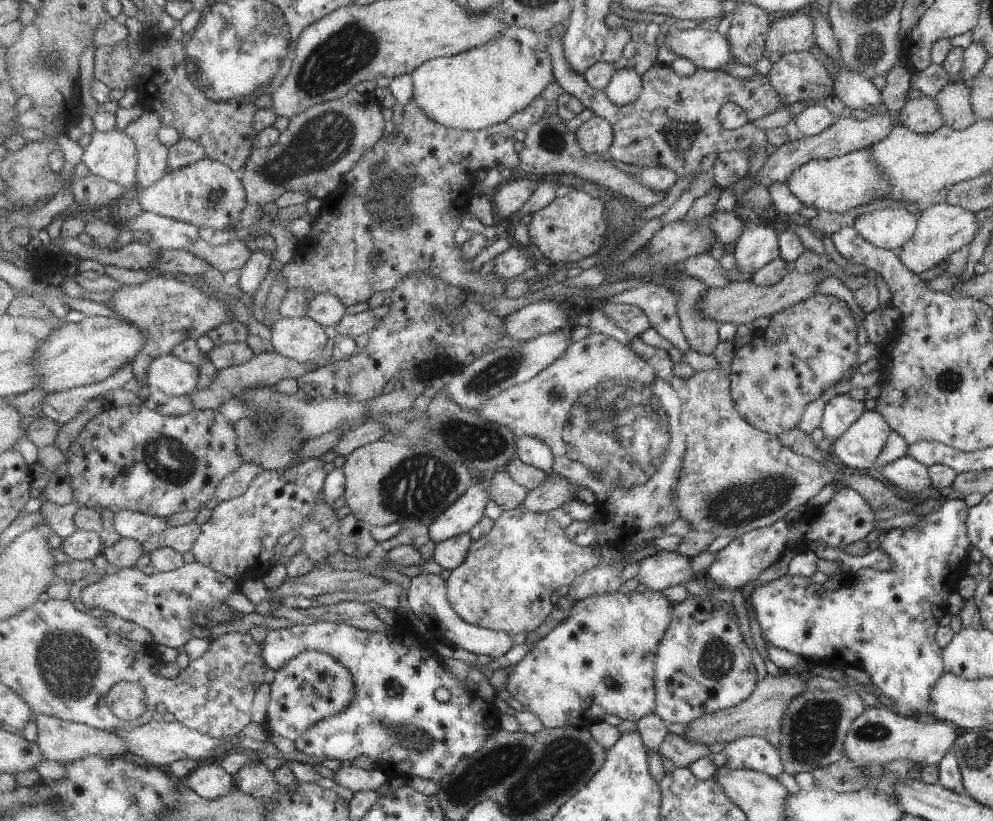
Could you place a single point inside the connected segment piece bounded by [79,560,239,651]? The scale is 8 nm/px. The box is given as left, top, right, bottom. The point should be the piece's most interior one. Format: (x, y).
(164, 603)

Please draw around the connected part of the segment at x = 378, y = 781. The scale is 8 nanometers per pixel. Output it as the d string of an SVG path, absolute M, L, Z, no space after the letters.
M351 765L349 767L341 767L335 772L334 780L352 792L359 792L359 790L374 790L378 792L379 788L387 783L387 776L376 768L365 770Z

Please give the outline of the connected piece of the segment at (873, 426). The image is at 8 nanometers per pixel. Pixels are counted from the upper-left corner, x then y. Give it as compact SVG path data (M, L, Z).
M865 410L855 422L833 442L833 454L844 466L855 470L872 469L881 452L889 425L877 411Z

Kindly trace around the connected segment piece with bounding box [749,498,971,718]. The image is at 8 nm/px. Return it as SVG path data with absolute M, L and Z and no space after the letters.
M942 498L940 508L935 512L921 516L921 522L919 522L917 526L913 526L913 528L885 529L876 539L879 543L878 548L887 555L891 562L889 569L877 571L869 567L860 568L854 573L844 575L843 580L841 580L841 586L834 592L820 592L818 591L819 586L813 584L810 578L799 575L790 576L787 573L769 583L755 586L749 594L749 598L763 640L765 640L767 644L775 646L775 648L785 649L787 652L793 652L793 654L802 657L807 663L815 667L815 669L819 669L819 666L823 664L832 664L837 667L842 663L860 668L868 674L872 686L877 688L883 696L887 696L887 698L891 700L891 704L893 704L893 708L895 708L894 711L897 714L901 714L901 716L905 716L905 718L911 717L911 714L921 714L921 716L923 716L923 714L929 714L929 704L931 704L931 702L929 702L929 692L931 692L931 688L933 688L935 682L937 682L937 678L945 673L945 670L943 670L943 660L941 660L941 649L937 646L934 639L935 629L939 624L945 621L947 617L945 606L947 596L956 590L956 584L959 579L965 575L965 570L967 570L967 565L969 564L968 558L971 546L965 534L967 509L968 506L965 504L964 499Z

